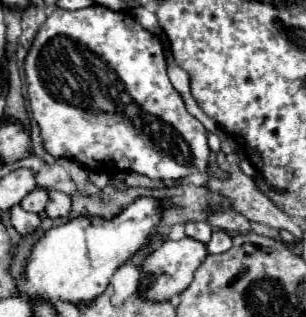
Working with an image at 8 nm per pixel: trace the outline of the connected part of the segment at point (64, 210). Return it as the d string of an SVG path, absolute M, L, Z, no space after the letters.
M48 190L48 204L44 208L44 212L48 214L48 218L60 218L60 216L68 216L72 206L72 200L68 194L58 192L58 190Z

